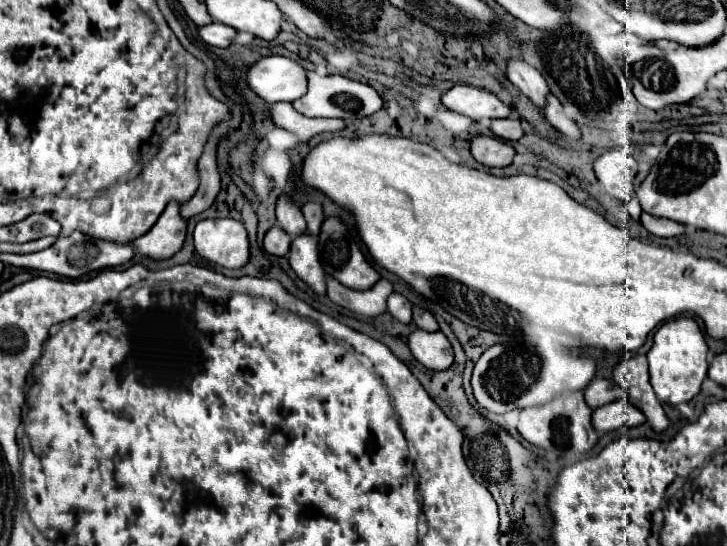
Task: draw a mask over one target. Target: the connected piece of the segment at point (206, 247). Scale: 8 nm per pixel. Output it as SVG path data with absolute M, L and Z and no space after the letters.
M202 219L194 229L196 251L226 269L240 269L250 259L246 227L236 219Z

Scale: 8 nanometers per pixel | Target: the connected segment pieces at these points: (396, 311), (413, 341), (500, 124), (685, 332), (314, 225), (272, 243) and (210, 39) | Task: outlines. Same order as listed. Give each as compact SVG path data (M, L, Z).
M392 293L388 297L388 311L400 323L410 323L412 321L412 303L400 293Z
M414 329L408 335L408 345L412 355L428 369L432 371L442 371L448 369L454 363L452 355L452 345L446 339L442 331L424 331L424 329Z
M508 117L508 119L494 119L492 121L492 131L496 137L506 139L506 141L518 141L524 135L524 127L522 121L516 117Z
M678 317L664 321L660 329L654 333L654 345L646 353L648 367L650 367L650 381L654 387L656 397L662 403L678 405L690 401L698 391L708 371L708 345L704 333L696 319L692 317Z
M306 203L302 207L302 213L304 213L306 223L308 223L308 233L318 235L320 233L320 227L322 227L322 221L324 221L322 205L320 203Z
M274 225L274 227L266 233L266 237L264 237L264 249L266 249L268 253L272 253L272 255L284 257L284 255L288 255L288 251L290 251L290 241L292 241L292 237L290 237L282 227Z
M210 23L200 27L200 37L204 43L212 45L212 47L228 47L232 43L232 39L236 37L236 29L222 25L222 23Z

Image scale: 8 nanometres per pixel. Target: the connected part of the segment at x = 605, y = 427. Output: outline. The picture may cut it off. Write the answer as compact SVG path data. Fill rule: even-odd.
M622 397L622 399L608 403L608 405L594 409L592 417L594 417L592 423L594 423L594 429L598 431L598 435L604 435L608 431L616 431L622 427L636 427L646 421L642 411L632 405L630 397Z

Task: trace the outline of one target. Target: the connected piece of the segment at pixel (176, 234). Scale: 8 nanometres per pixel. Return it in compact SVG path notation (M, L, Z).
M170 201L154 227L132 243L142 255L148 255L152 259L168 259L182 249L186 239L186 227L188 221L180 215L178 201Z

